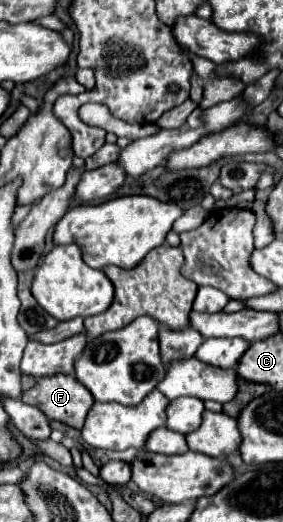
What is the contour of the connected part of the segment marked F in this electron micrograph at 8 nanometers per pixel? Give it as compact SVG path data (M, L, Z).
M73 375L41 377L33 389L25 391L21 401L41 409L49 419L61 421L73 429L81 429L87 411L95 403L93 395L75 381Z

